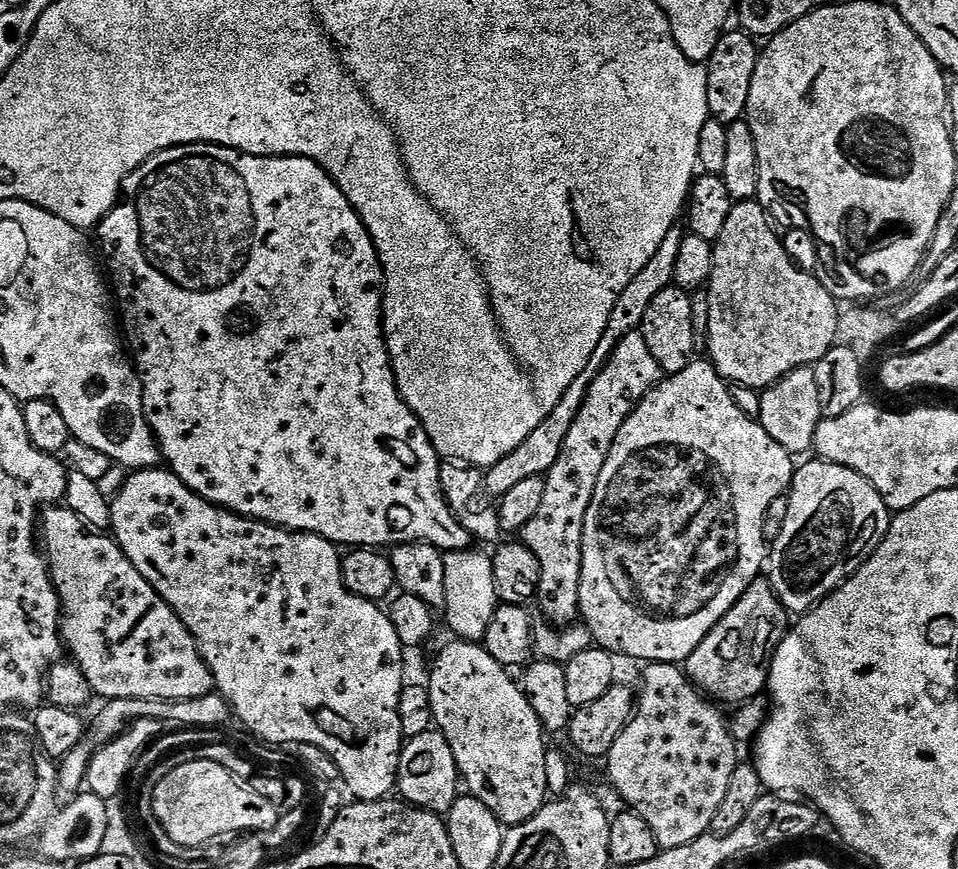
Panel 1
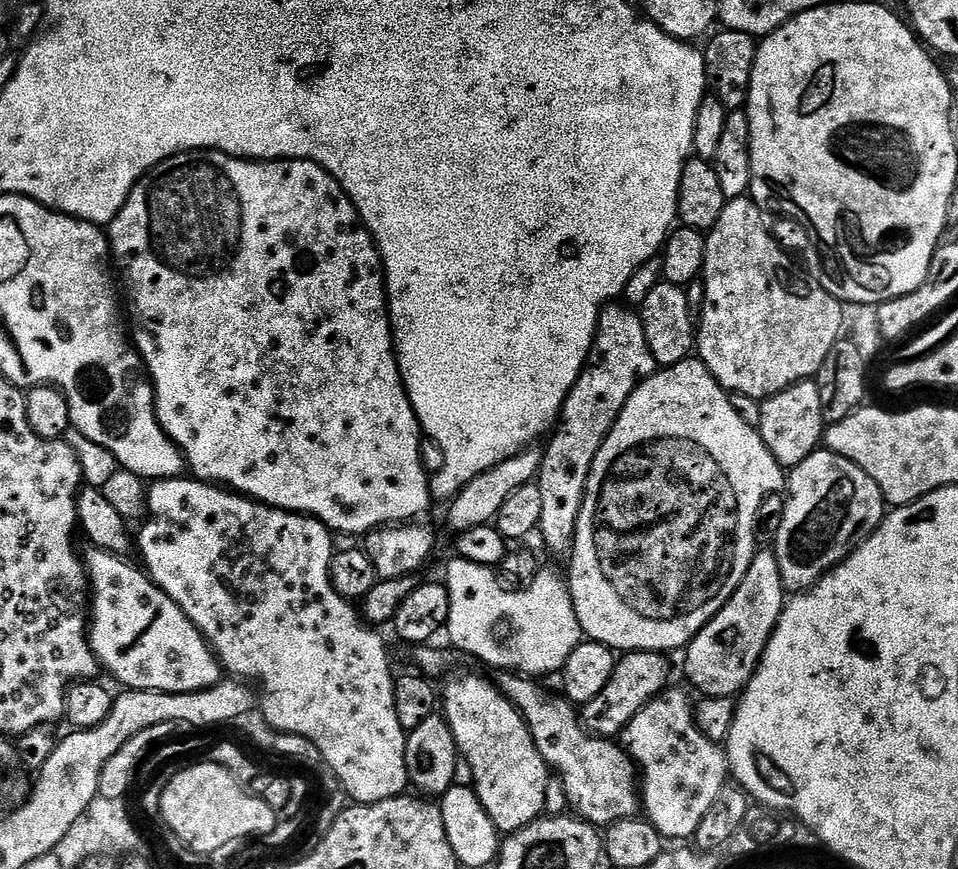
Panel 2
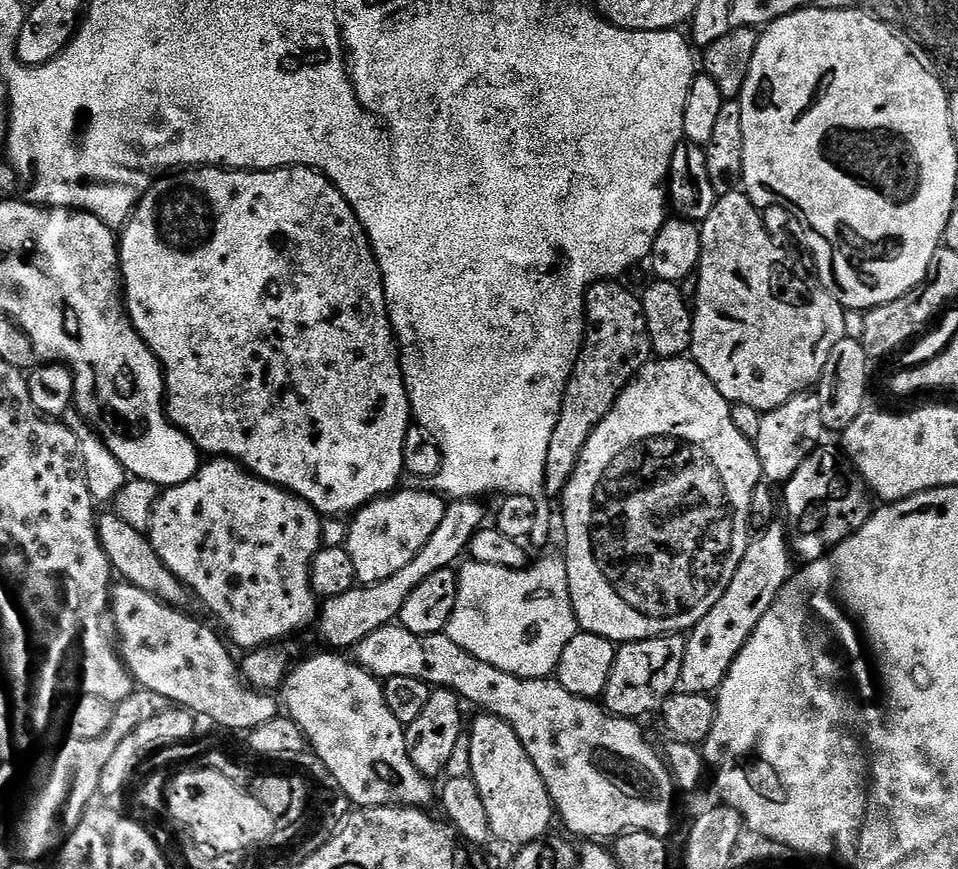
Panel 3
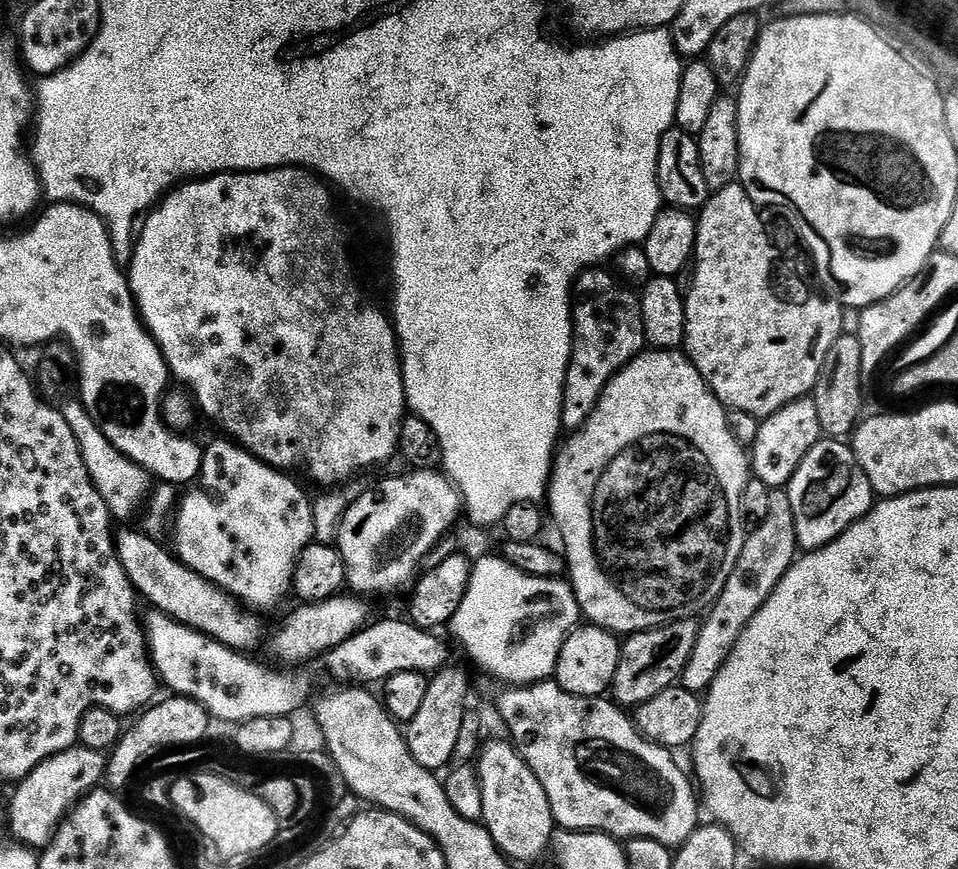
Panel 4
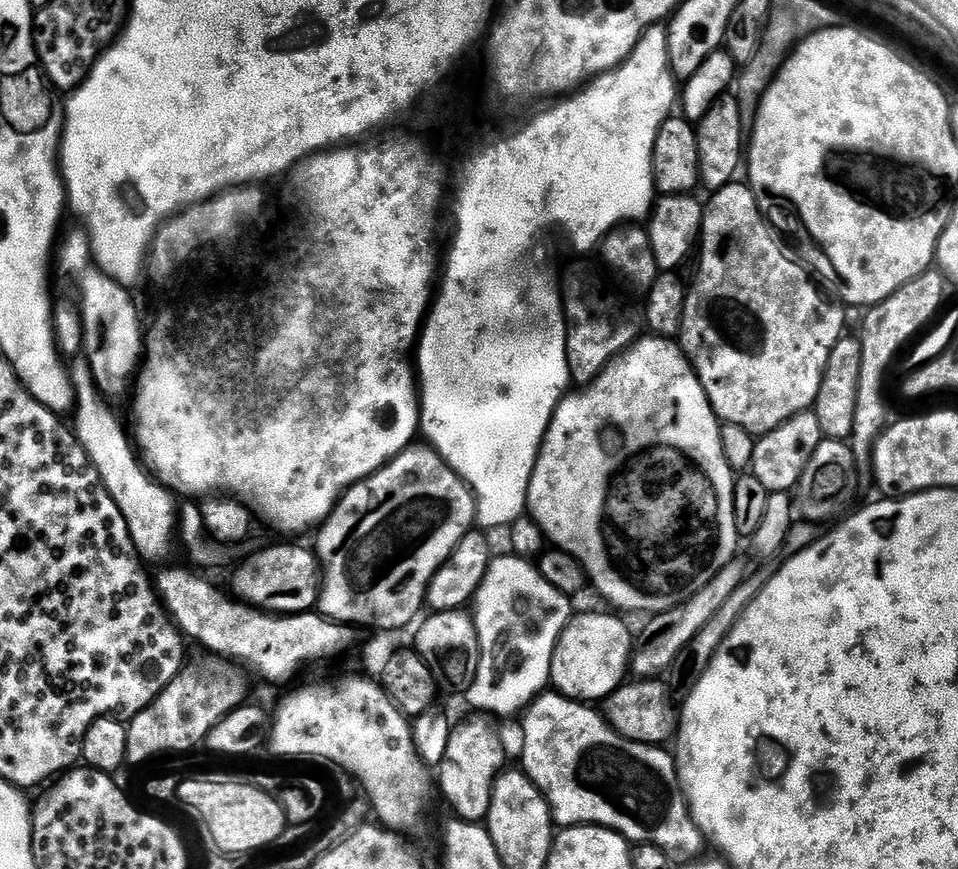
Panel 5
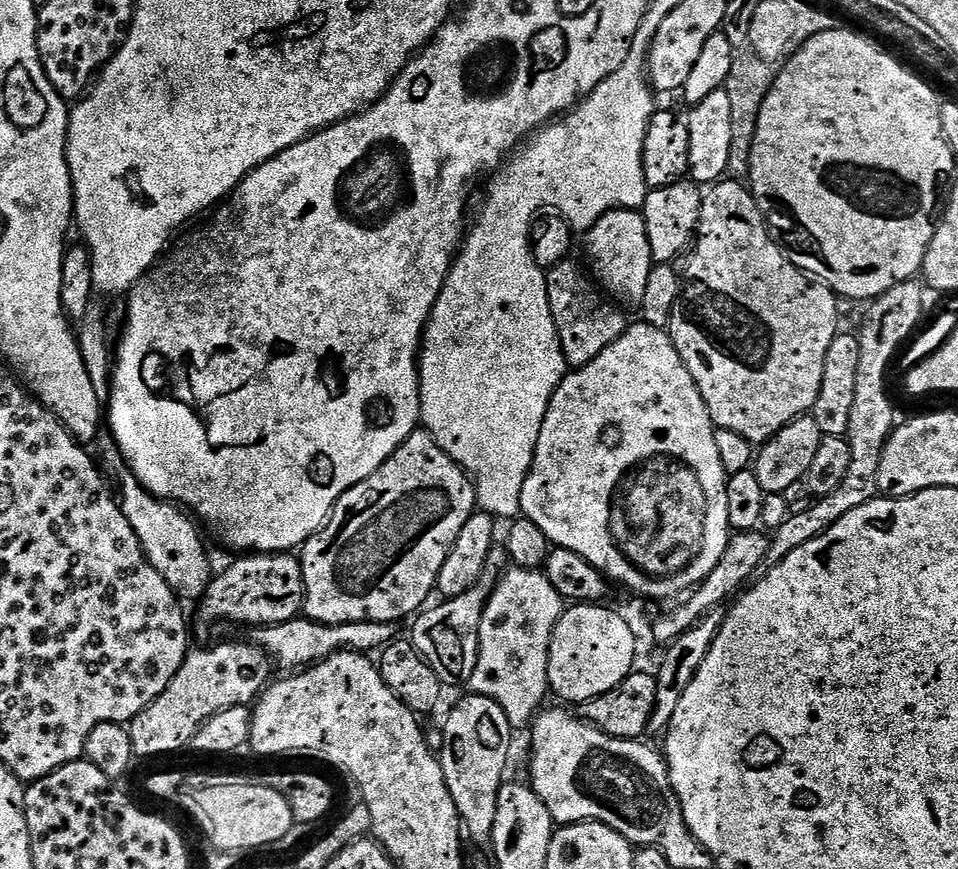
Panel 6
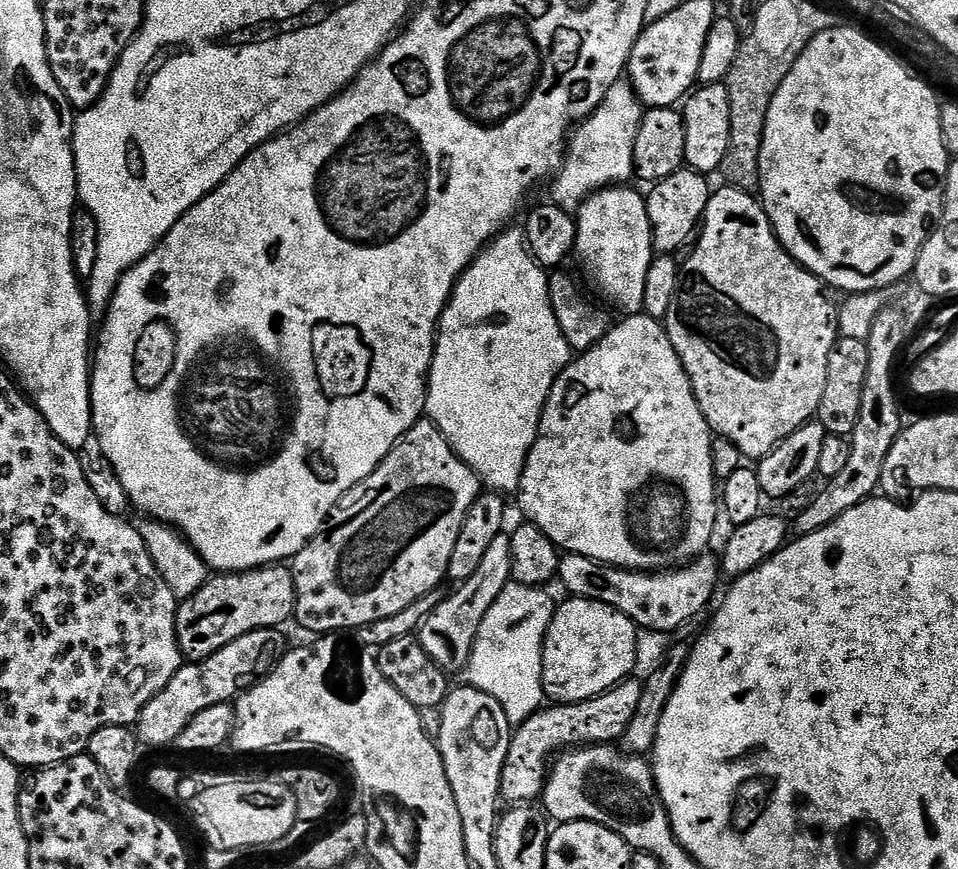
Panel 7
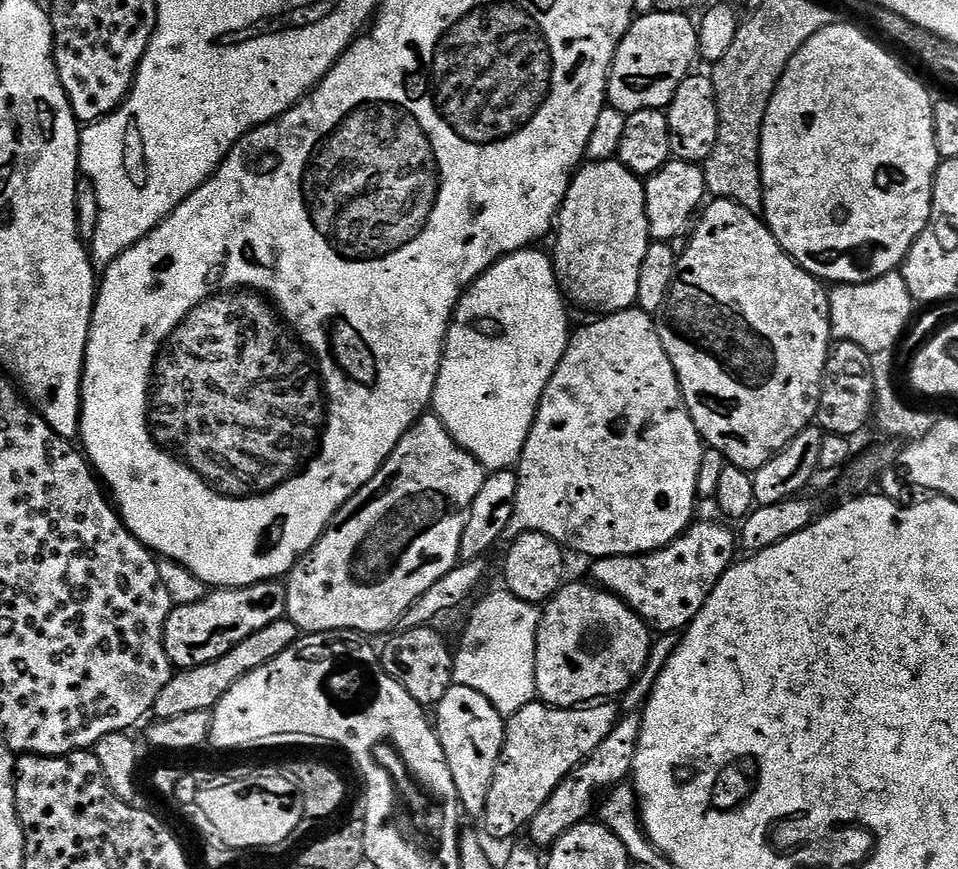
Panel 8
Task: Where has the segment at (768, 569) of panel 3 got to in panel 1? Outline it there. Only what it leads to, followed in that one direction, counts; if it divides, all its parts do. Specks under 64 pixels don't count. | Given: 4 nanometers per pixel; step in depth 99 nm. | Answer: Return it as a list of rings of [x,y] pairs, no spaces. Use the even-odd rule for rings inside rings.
[[[767,579],[753,580],[751,586],[742,594],[742,598],[734,602],[732,609],[688,655],[688,679],[716,702],[725,700],[726,703],[732,704],[731,706],[739,706],[757,699],[768,687],[772,654],[784,639],[784,633],[789,631],[790,623],[788,624],[787,618],[789,619],[784,605],[774,594]]]

